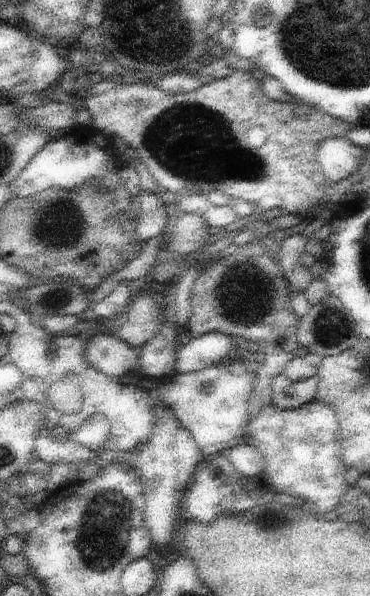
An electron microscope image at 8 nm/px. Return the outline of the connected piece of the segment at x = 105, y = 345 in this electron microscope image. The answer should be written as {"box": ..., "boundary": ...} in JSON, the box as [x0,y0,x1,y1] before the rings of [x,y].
{"box":[87,332,140,377],"boundary":[[[99,332],[87,342],[91,365],[111,377],[121,377],[139,368],[140,350],[109,332]]]}

